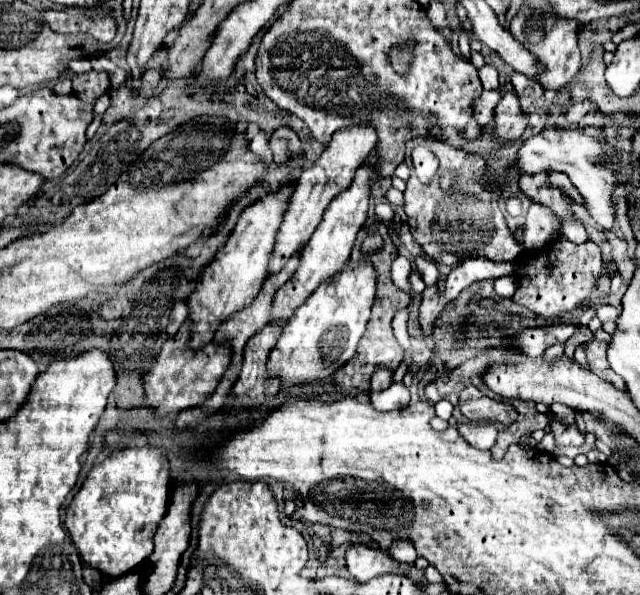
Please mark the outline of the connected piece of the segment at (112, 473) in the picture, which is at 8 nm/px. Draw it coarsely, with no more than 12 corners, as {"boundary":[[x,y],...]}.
{"boundary":[[113,450],[65,514],[81,560],[119,578],[153,552],[169,466]]}

